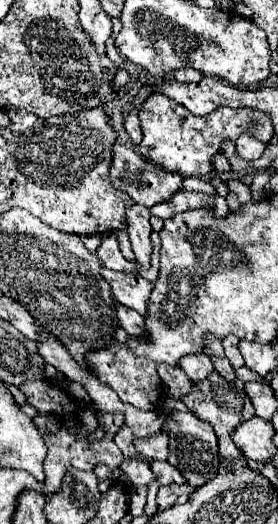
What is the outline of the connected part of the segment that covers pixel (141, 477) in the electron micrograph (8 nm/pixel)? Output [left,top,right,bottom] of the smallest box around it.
[120,460,152,486]

